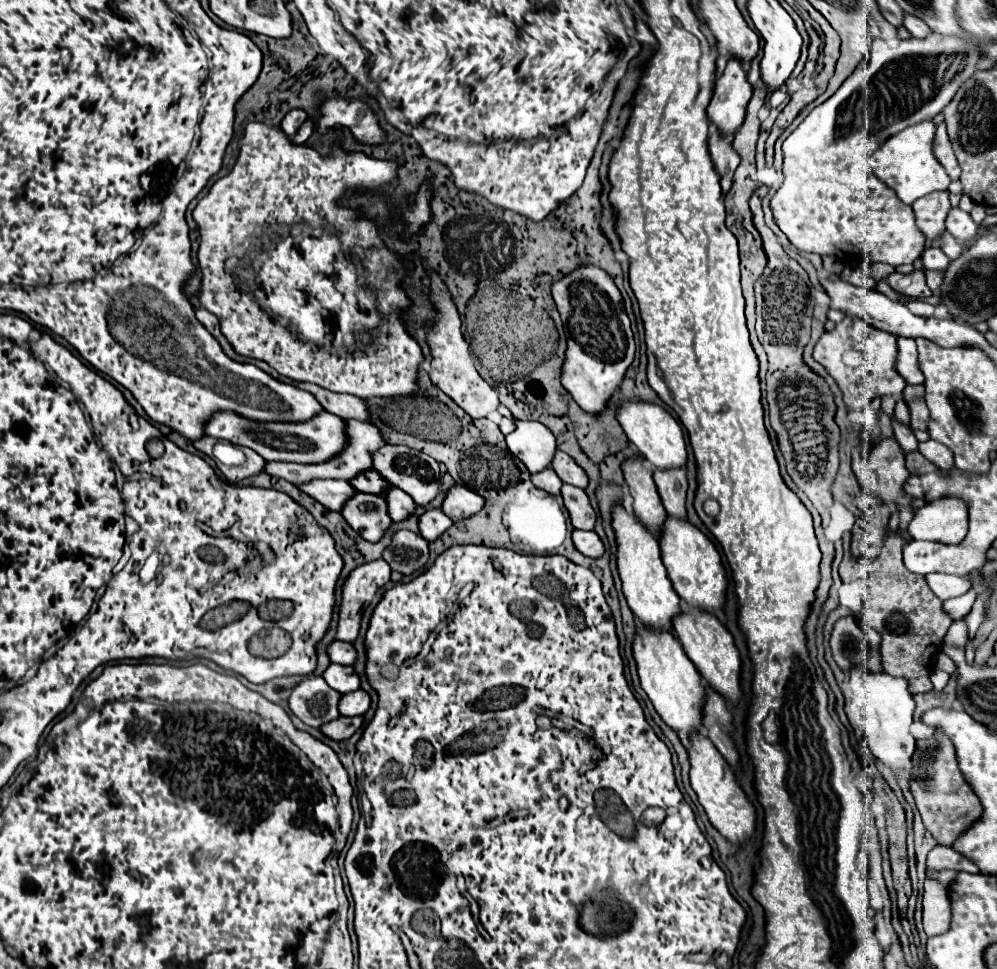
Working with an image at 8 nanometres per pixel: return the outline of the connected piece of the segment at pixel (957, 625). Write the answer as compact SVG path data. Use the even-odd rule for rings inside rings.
M965 617L958 621L953 621L946 636L944 637L944 643L950 644L950 646L964 647L968 640L968 630Z

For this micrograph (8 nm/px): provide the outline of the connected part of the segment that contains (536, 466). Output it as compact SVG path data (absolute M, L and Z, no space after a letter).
M516 420L516 430L506 436L506 444L532 474L548 468L556 452L556 438L540 422Z

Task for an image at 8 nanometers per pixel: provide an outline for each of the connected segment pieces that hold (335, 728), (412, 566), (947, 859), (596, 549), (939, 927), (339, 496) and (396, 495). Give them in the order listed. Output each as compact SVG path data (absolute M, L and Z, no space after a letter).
M340 716L328 724L322 724L320 732L332 740L348 740L360 726L362 726L362 716L356 716L356 718Z
M396 530L392 534L392 544L382 556L394 572L412 574L420 570L428 560L428 542L410 530Z
M934 846L926 860L928 870L962 870L960 864L960 852L950 846Z
M574 530L574 532L572 532L572 540L574 540L574 546L576 546L584 556L600 558L600 556L604 554L604 544L600 542L600 538L598 538L596 532Z
M926 876L924 880L924 932L928 936L942 934L950 926L950 900L948 890L934 878Z
M310 480L298 486L304 494L312 496L316 502L324 504L328 510L340 510L344 502L356 494L356 490L346 480Z
M388 486L382 496L384 496L384 500L388 500L388 512L394 522L404 520L416 508L416 504L410 500L410 496L396 486Z

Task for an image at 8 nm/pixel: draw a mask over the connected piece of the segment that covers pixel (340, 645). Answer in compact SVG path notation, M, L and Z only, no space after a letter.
M336 640L336 642L328 644L326 652L328 652L330 662L334 662L334 664L350 666L350 664L354 664L354 660L356 660L356 650L352 648L350 642L338 642L338 640Z

